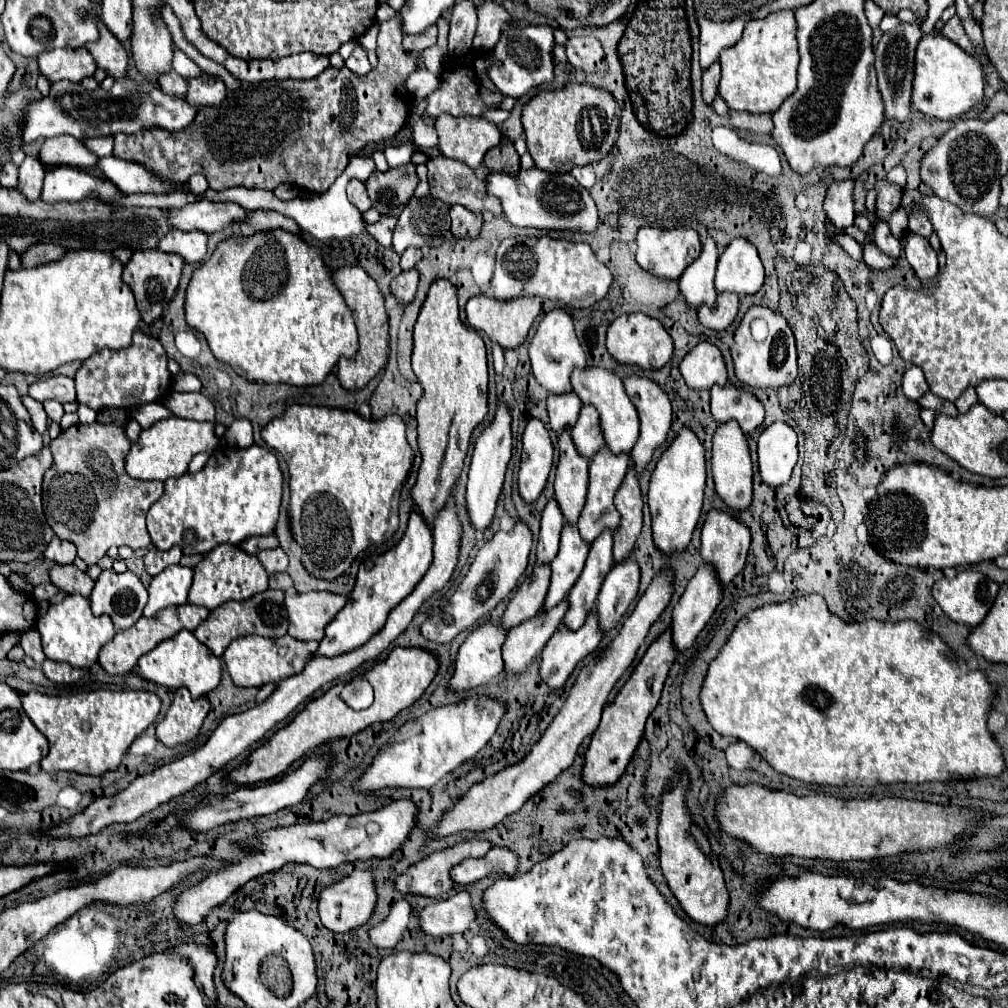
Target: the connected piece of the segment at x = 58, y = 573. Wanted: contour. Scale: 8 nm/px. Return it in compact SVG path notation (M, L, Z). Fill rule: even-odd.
M55 565L49 569L51 583L57 585L65 593L79 593L83 597L89 597L93 589L93 579L79 571L75 565Z

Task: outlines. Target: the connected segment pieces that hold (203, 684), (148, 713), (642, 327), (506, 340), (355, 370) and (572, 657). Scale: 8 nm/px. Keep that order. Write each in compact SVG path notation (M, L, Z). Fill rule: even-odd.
M179 631L171 639L159 643L151 653L147 653L139 659L137 667L139 667L139 675L143 679L169 687L169 689L187 687L193 697L201 697L201 695L207 695L209 691L213 691L221 683L221 673L223 673L221 659L217 655L213 655L207 647L203 647L191 631Z
M87 691L87 693L71 693L71 695L43 695L43 693L25 693L23 695L23 709L27 717L33 721L33 725L47 737L49 741L49 753L43 757L41 767L45 771L73 771L83 775L103 775L105 771L117 769L123 755L127 753L131 741L141 735L159 715L161 699L151 691Z
M623 313L607 329L607 349L621 363L633 363L643 369L661 369L671 359L673 341L661 321L645 313Z
M475 295L467 301L467 321L471 327L475 327L477 331L485 331L489 335L489 339L493 343L499 343L501 347L513 347L517 349L525 337L527 331L531 327L531 323L535 321L535 317L541 313L541 299L539 297L513 297L509 301L501 301L489 295Z
M343 267L337 273L333 273L335 285L345 297L345 303L353 311L353 319L359 333L359 353L355 359L341 359L337 365L337 377L341 381L341 387L347 391L363 389L381 369L387 365L387 353L389 353L389 323L387 323L387 311L385 311L385 299L377 287L377 283L365 273L363 267Z
M593 609L587 613L583 627L579 627L577 631L561 623L541 651L541 679L551 689L563 687L577 663L585 655L593 653L601 639L603 633L599 629L599 619Z

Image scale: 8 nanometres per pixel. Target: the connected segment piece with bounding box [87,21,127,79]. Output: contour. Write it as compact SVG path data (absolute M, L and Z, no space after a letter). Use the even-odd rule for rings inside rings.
M99 21L99 33L101 33L99 41L95 41L95 45L87 45L87 49L91 51L91 55L95 57L95 61L101 69L115 75L115 79L125 77L127 51L123 49L123 45L117 41L117 37L101 21Z

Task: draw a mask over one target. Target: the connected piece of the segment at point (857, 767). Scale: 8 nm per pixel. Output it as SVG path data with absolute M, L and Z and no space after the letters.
M811 593L807 597L795 597L781 603L769 603L747 613L735 629L731 631L727 643L721 647L719 655L709 663L705 681L701 685L701 705L707 721L717 733L735 737L755 749L775 771L785 773L793 779L817 785L877 785L877 783L929 783L929 781L949 781L957 777L993 777L1003 771L1003 755L991 733L987 733L987 713L991 711L991 703L995 697L995 689L987 683L987 677L967 667L967 663L953 655L953 651L941 641L941 637L917 621L897 621L885 623L877 619L847 623L833 615L827 609L827 603L821 595Z

